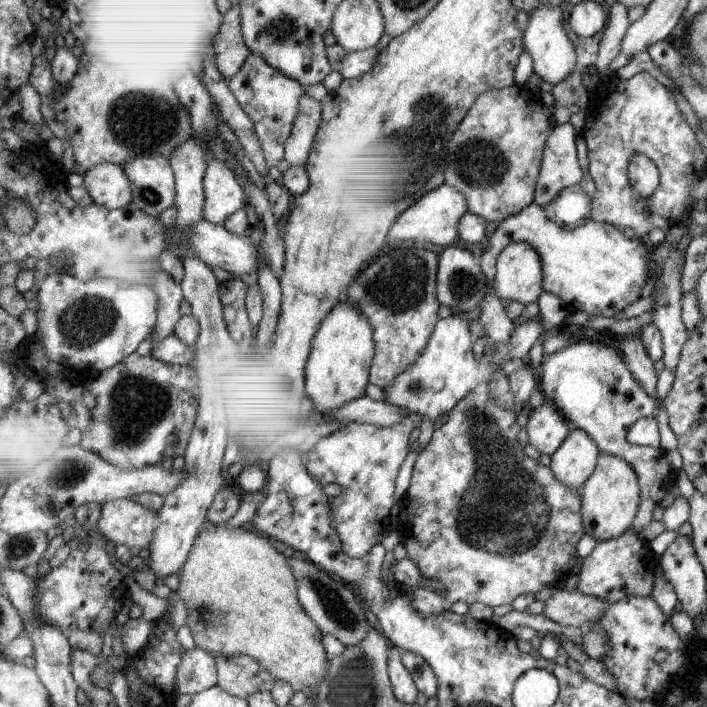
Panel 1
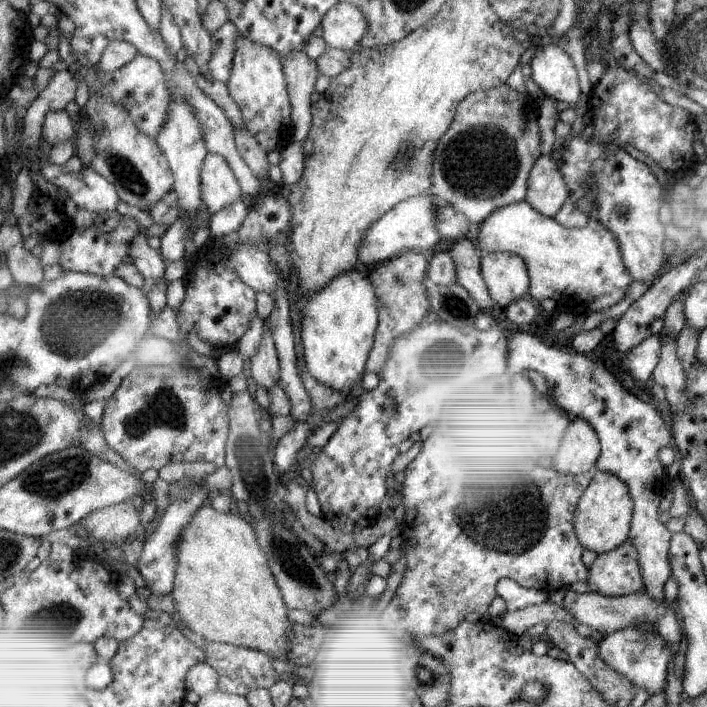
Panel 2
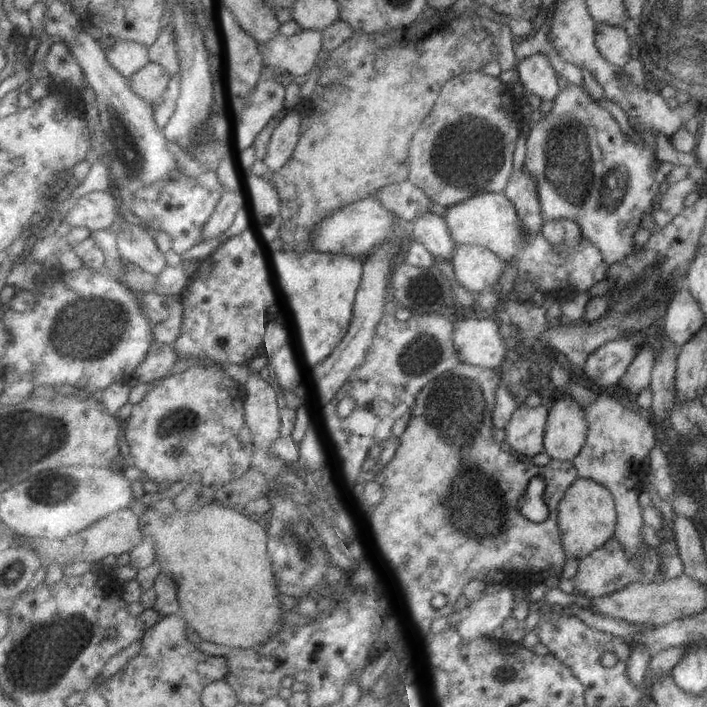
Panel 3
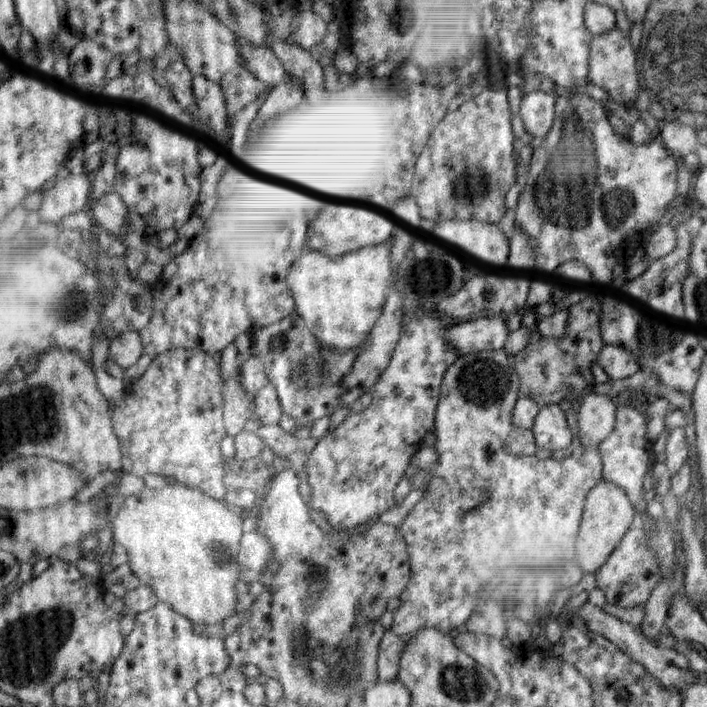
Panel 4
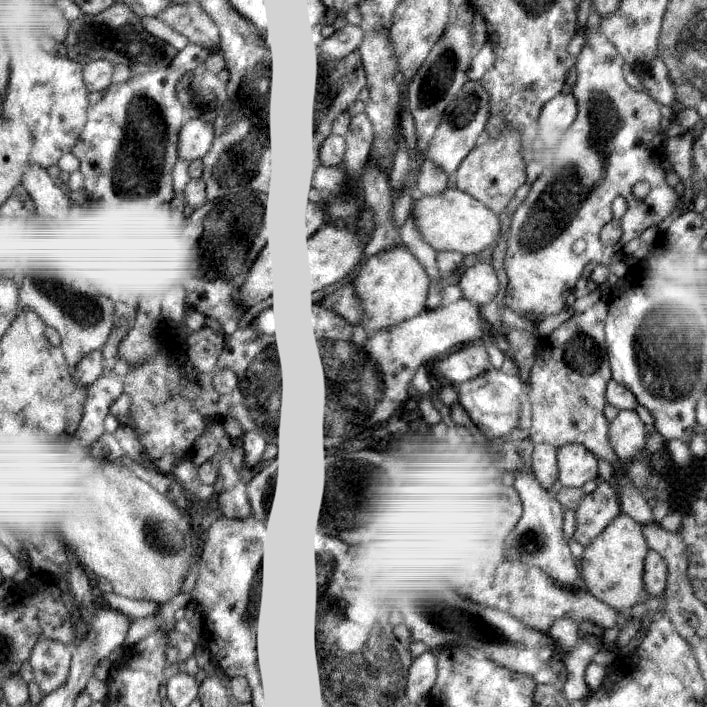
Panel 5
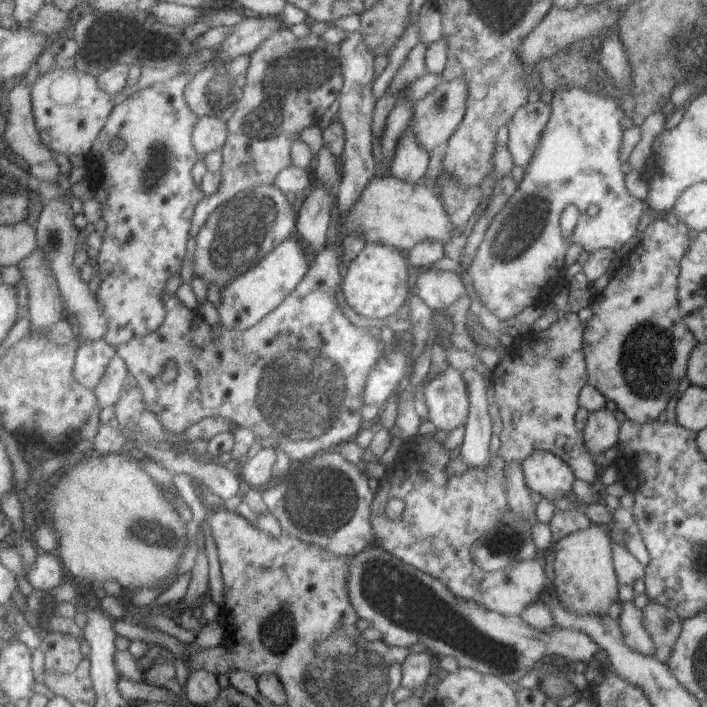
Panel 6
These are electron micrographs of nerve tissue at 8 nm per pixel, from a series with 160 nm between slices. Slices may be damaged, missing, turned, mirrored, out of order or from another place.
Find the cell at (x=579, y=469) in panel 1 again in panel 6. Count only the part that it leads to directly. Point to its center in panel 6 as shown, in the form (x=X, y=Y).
(x=603, y=431)

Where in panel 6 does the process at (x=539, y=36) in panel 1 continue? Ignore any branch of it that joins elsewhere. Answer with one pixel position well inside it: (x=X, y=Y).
(x=529, y=124)

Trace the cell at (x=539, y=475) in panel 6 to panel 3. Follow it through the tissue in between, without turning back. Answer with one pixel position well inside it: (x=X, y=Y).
(x=526, y=432)

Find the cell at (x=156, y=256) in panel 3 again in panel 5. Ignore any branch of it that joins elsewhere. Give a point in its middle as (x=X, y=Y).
(x=51, y=203)

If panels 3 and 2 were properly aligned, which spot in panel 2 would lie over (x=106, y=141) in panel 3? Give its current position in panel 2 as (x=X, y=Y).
(x=89, y=132)

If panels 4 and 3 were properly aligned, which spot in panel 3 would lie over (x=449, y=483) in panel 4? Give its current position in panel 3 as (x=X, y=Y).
(x=417, y=493)

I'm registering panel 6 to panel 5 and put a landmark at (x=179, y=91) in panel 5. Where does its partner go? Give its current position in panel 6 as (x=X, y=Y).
(x=199, y=91)

